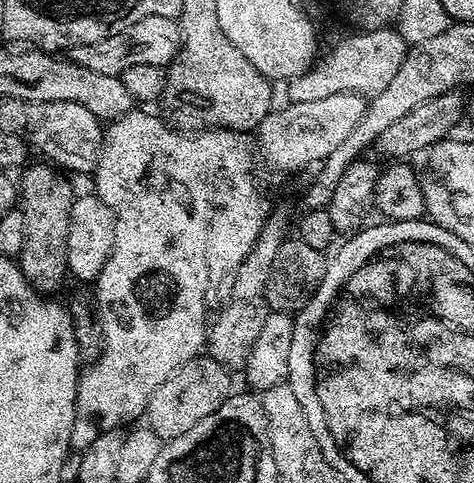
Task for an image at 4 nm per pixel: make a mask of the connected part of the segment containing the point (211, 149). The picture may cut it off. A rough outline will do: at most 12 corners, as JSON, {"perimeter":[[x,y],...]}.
{"perimeter":[[103,128],[116,218],[72,447],[205,350],[250,253],[247,134]]}

